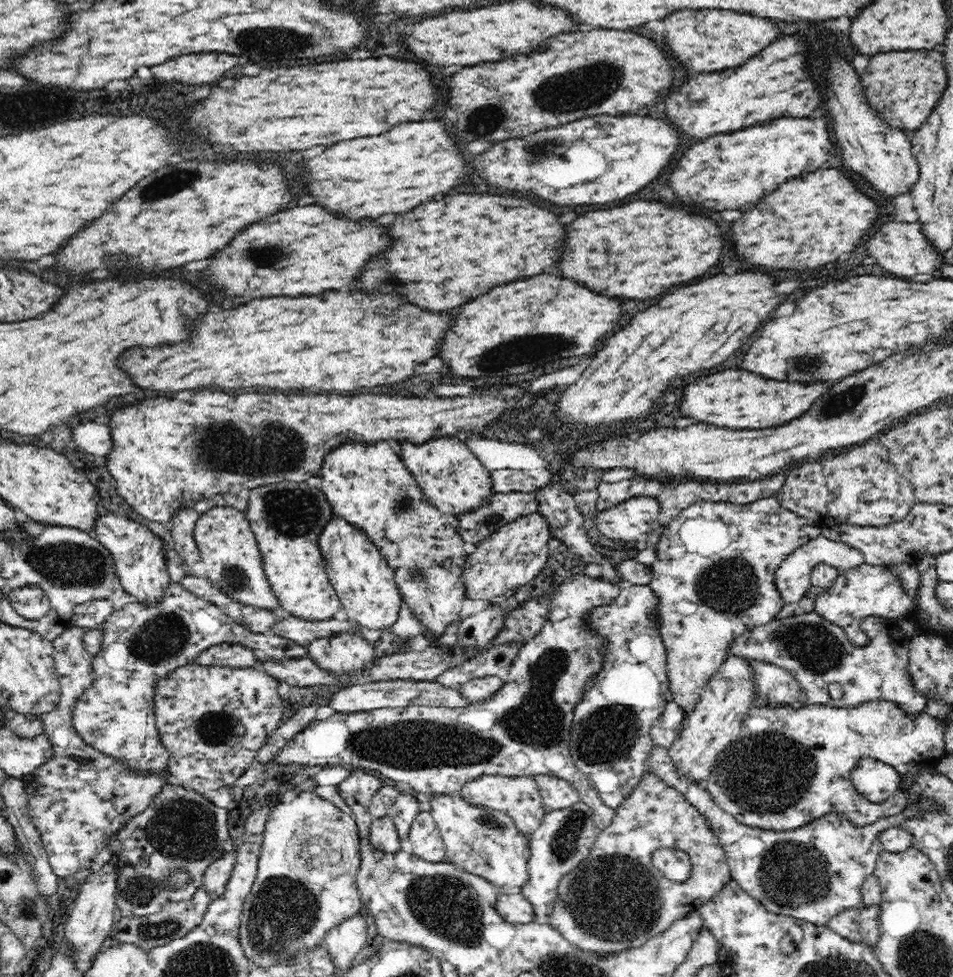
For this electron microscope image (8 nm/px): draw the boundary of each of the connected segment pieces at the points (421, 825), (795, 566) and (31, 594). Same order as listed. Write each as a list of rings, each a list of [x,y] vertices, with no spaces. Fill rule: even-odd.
[[[422,811],[409,832],[413,853],[426,862],[446,863],[447,854],[440,829],[427,811]]]
[[[820,534],[820,536],[816,536],[816,538],[808,541],[805,545],[797,548],[786,557],[786,560],[780,565],[776,573],[776,584],[786,602],[800,603],[809,592],[808,588],[812,585],[812,571],[819,564],[833,566],[837,568],[840,573],[843,573],[845,570],[862,566],[866,563],[865,560],[865,554],[859,548],[843,540],[828,538],[825,534]]]
[[[36,585],[15,588],[11,591],[10,601],[12,611],[31,622],[42,618],[50,610],[46,593]]]

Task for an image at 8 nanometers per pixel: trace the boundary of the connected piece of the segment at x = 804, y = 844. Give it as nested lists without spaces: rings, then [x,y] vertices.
[[[653,744],[649,755],[651,760],[660,760],[658,768],[662,768],[653,773],[666,785],[682,793],[708,819],[726,851],[732,878],[740,883],[742,890],[757,898],[774,914],[808,920],[816,925],[827,925],[832,917],[846,908],[860,907],[863,884],[873,875],[882,850],[878,840],[880,833],[899,826],[904,818],[914,814],[912,807],[906,807],[898,815],[858,827],[850,819],[832,813],[796,830],[760,830],[740,824],[722,810],[712,801],[704,784],[689,784],[676,775],[668,748]]]

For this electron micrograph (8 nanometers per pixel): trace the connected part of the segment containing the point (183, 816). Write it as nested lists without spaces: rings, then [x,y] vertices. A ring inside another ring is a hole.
[[[166,783],[165,786],[155,795],[155,798],[152,799],[152,802],[148,804],[148,808],[144,809],[140,814],[134,815],[128,822],[124,822],[122,826],[116,832],[112,832],[112,834],[108,834],[108,838],[104,840],[104,844],[102,844],[102,849],[108,853],[108,862],[106,864],[112,865],[114,867],[114,871],[116,871],[116,900],[115,904],[119,911],[121,911],[122,916],[148,916],[154,914],[155,912],[160,912],[160,909],[166,904],[166,900],[173,900],[178,905],[181,905],[184,901],[189,901],[198,891],[199,888],[203,886],[203,876],[206,874],[208,868],[211,867],[211,864],[219,861],[221,858],[224,858],[228,852],[226,852],[226,844],[230,842],[230,828],[228,828],[228,811],[230,807],[227,808],[219,808],[214,804],[214,802],[210,802],[208,798],[204,798],[201,793],[188,792],[186,788],[183,788],[182,785],[174,785],[171,783]],[[168,868],[187,868],[193,874],[193,881],[191,885],[188,885],[183,891],[174,891],[170,893],[170,891],[163,890],[163,886],[160,886],[162,881],[162,876],[164,876],[164,872],[168,870]]]

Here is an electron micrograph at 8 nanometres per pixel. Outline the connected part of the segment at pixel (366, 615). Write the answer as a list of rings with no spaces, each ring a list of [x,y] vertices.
[[[338,517],[331,520],[319,541],[331,583],[348,618],[370,630],[393,628],[402,610],[403,596],[396,586],[390,565],[378,547],[364,533]]]

